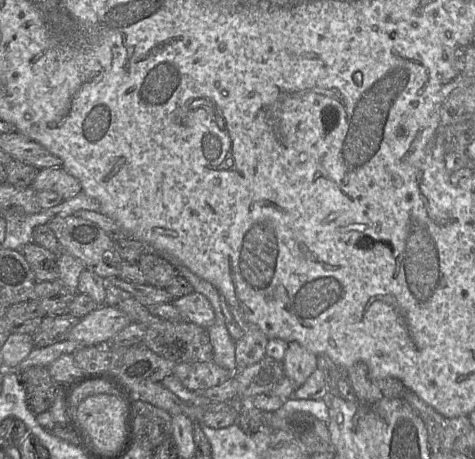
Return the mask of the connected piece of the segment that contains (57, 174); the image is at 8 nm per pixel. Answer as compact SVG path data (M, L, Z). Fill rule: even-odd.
M62 166L39 170L30 187L37 192L56 192L63 200L74 198L83 191L79 180L68 173Z

